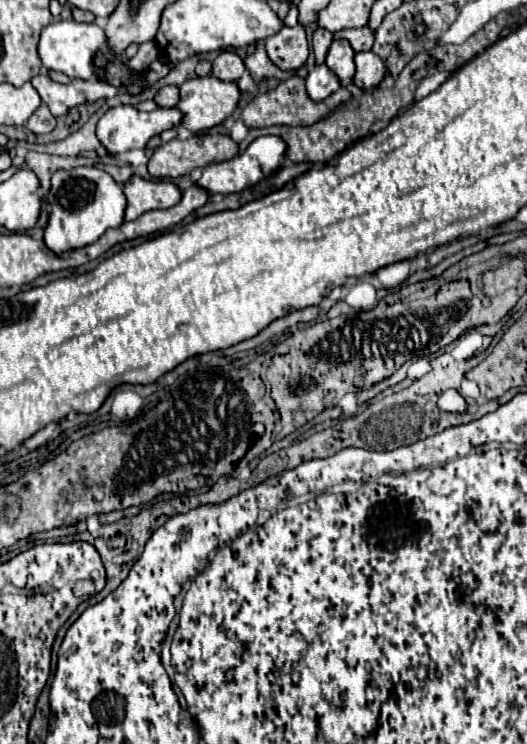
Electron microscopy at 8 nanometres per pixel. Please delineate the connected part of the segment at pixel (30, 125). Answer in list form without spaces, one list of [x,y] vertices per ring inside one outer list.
[[[43,103],[27,121],[27,129],[33,133],[49,133],[55,129],[55,117],[51,115],[51,111],[47,109],[47,105]]]

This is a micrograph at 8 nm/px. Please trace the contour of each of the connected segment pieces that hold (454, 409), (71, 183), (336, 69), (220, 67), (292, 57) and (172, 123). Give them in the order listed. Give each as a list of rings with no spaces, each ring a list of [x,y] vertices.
[[[449,389],[439,397],[439,409],[447,413],[465,413],[467,411],[467,401],[461,397],[457,389]]]
[[[97,167],[57,171],[51,179],[51,191],[47,201],[51,205],[51,215],[45,227],[45,245],[55,253],[91,245],[91,241],[97,241],[107,229],[119,227],[123,223],[127,207],[123,187],[117,185],[111,175]]]
[[[333,41],[329,55],[327,55],[327,67],[339,77],[339,83],[347,87],[351,83],[351,77],[355,75],[355,53],[347,41]]]
[[[221,51],[219,57],[213,61],[213,75],[221,81],[237,81],[245,71],[243,59],[233,51]]]
[[[301,25],[295,27],[285,27],[265,39],[265,49],[269,59],[281,69],[281,71],[297,71],[305,65],[309,57],[309,45],[307,45],[307,35]]]
[[[119,105],[119,107],[109,109],[99,119],[99,123],[97,123],[97,137],[99,137],[99,141],[103,143],[103,147],[109,153],[125,153],[129,149],[143,149],[153,135],[161,135],[163,131],[177,127],[181,121],[183,121],[183,113],[179,113],[177,107],[155,109],[151,113],[143,113],[143,111],[137,111],[131,105]]]

